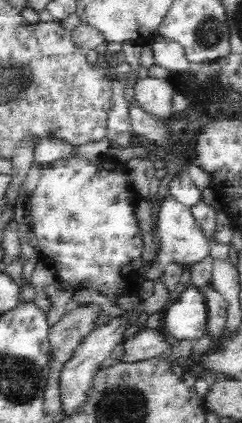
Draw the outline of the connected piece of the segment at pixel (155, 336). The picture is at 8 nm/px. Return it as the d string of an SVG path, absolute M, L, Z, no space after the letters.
M143 328L124 340L121 362L140 362L160 356L168 348L168 343L169 340L158 330Z

